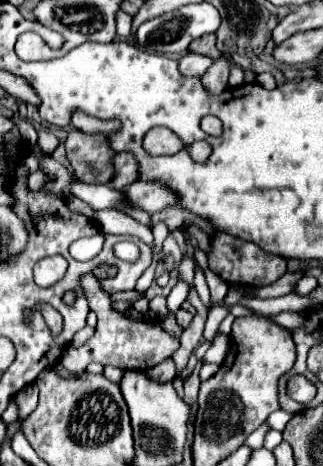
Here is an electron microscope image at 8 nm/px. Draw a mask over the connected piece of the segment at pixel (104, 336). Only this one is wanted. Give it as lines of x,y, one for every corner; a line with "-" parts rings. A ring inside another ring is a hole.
84,275
82,279
82,287
84,291
88,291
90,297
90,305
98,315
98,327
94,337
82,345
80,349
68,347
64,349
59,364
66,367
72,373
80,373
86,371
86,367
90,363
100,363
100,365
114,365
120,369
150,369
158,363
162,363
164,359
168,359
178,347
180,347
180,339
170,335
158,319
150,319
150,321
134,321
130,317
126,317
124,313
114,311
112,301
108,295
104,295
104,291
100,291
100,285
96,283
96,279
92,275

